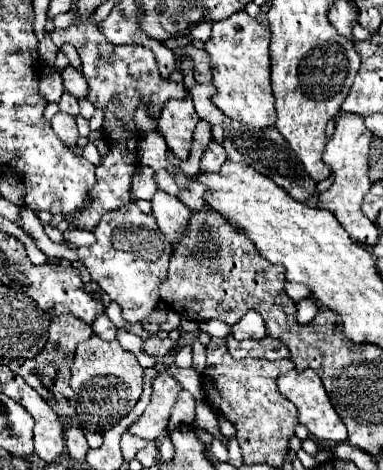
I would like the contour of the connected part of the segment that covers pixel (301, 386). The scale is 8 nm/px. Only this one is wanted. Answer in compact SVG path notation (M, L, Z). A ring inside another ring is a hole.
M304 370L304 372L288 372L288 374L282 374L278 378L278 390L282 392L284 398L288 398L296 408L298 408L298 420L300 424L304 424L308 428L308 432L318 438L318 440L328 440L332 444L340 444L340 442L348 442L348 434L346 434L346 426L344 422L338 418L324 386L322 386L322 380L320 376L314 372L314 370Z

